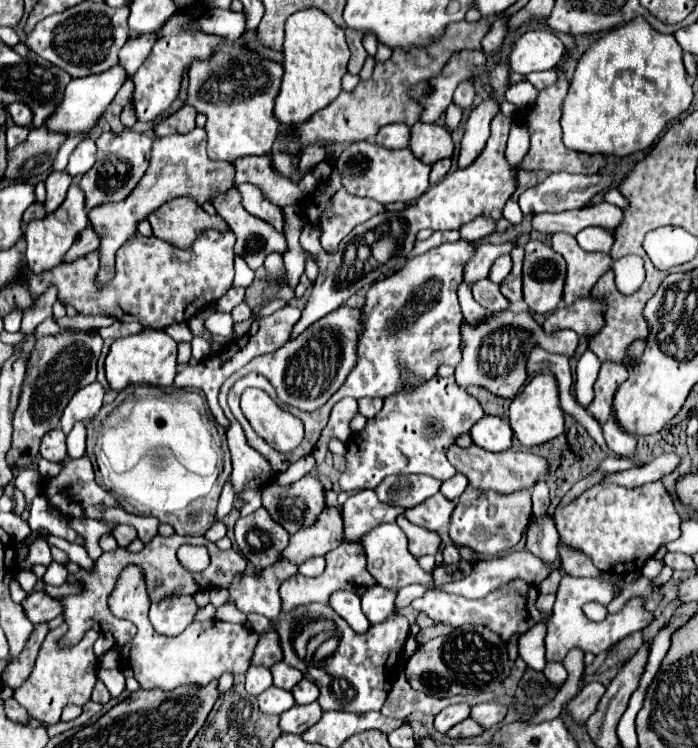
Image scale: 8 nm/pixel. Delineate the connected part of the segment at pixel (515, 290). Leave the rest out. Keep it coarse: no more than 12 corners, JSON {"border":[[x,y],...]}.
{"border":[[524,248],[510,252],[512,272],[500,284],[508,302],[522,300]]}

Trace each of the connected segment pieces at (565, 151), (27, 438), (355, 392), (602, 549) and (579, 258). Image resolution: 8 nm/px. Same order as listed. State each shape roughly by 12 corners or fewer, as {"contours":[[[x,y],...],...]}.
{"contours":[[[568,78],[526,108],[530,148],[520,170],[598,174],[604,154],[564,146],[560,116]],[[102,338],[36,340],[12,416],[10,468],[30,466],[76,390],[96,380]],[[466,240],[370,286],[358,360],[304,422],[310,454],[344,396],[388,398],[460,362]],[[662,482],[596,484],[554,520],[598,570],[642,570],[680,536]],[[554,234],[568,264],[564,304],[588,296],[612,268],[606,252],[584,252],[574,236]]]}

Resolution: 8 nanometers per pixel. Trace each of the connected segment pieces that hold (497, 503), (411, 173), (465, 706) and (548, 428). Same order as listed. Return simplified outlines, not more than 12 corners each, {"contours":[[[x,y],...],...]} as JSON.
{"contours":[[[466,488],[450,538],[480,554],[514,548],[532,514],[528,490]],[[354,142],[336,158],[348,194],[414,202],[430,166],[410,148]],[[452,704],[444,708],[434,728],[448,732],[454,724],[470,716],[470,704]],[[536,374],[510,402],[514,436],[538,446],[564,432],[552,374]]]}

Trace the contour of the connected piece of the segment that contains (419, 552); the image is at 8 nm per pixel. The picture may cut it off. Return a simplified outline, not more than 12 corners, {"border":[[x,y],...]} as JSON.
{"border":[[400,516],[414,558],[436,554],[440,536]]}

